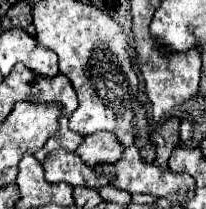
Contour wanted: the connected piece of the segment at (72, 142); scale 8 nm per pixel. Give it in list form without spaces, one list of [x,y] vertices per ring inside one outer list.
[[[60,116],[58,118],[58,126],[60,126],[60,130],[54,136],[50,136],[48,142],[40,150],[34,152],[36,160],[42,162],[56,148],[64,148],[68,152],[74,152],[78,148],[78,144],[82,142],[82,136],[78,136],[76,132],[70,132],[70,128],[68,128],[68,116]]]

